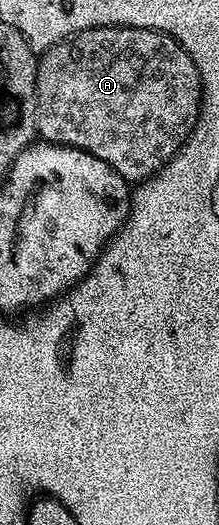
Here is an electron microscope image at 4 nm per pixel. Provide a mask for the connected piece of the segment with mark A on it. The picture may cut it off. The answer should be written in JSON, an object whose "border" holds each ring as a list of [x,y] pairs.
{"border":[[[90,28],[54,44],[38,57],[35,70],[37,132],[46,143],[80,148],[109,162],[129,182],[154,176],[187,143],[199,120],[203,79],[179,41],[152,28]]]}

